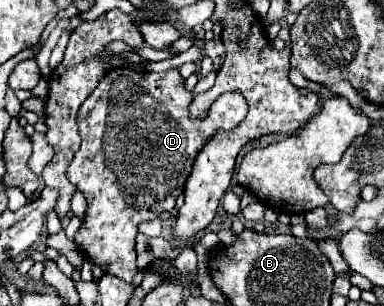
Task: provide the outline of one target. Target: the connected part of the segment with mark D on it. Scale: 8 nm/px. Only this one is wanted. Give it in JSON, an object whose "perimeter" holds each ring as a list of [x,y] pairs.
{"perimeter":[[[112,69],[104,75],[98,87],[82,103],[78,111],[78,129],[82,145],[74,155],[66,177],[88,201],[86,221],[78,229],[74,241],[80,251],[92,259],[96,265],[106,265],[106,273],[118,275],[126,283],[134,281],[136,271],[136,233],[138,223],[156,219],[164,211],[172,211],[176,197],[182,193],[184,183],[192,171],[194,159],[200,149],[210,141],[216,131],[234,129],[246,117],[246,101],[238,91],[230,91],[220,97],[206,119],[196,119],[188,113],[192,103],[192,93],[184,87],[184,79],[178,69],[164,73],[138,73],[134,69]]]}

